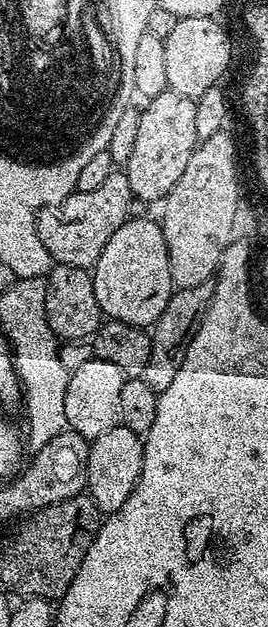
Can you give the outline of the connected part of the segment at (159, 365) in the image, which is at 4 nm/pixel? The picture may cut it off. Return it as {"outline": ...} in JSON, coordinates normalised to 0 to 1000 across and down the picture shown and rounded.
{"outline":[[[799,447],[735,451],[735,458],[657,459],[642,466],[631,483],[616,483],[616,496],[601,496],[601,502],[578,510],[575,518],[560,520],[556,579],[541,585],[530,603],[541,611],[556,611],[556,617],[571,617],[578,627],[608,627],[616,617],[631,617],[631,611],[646,611],[646,604],[690,573],[705,547],[728,539],[765,509],[772,491],[799,469]]]}

